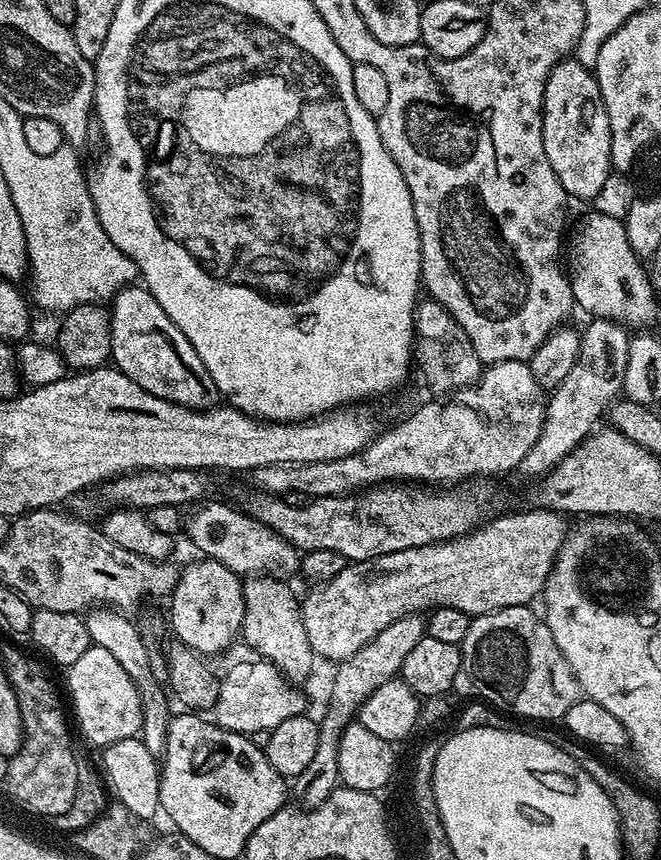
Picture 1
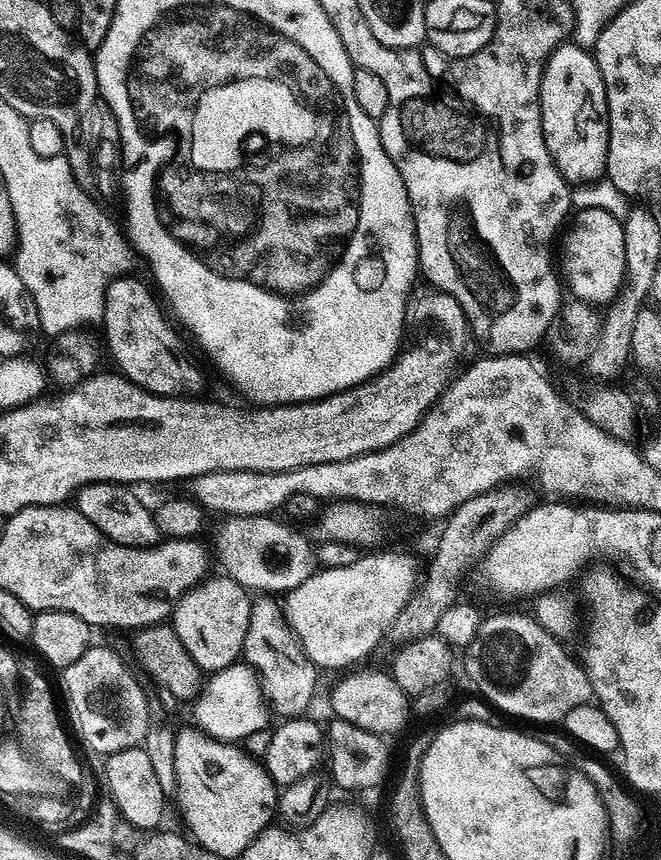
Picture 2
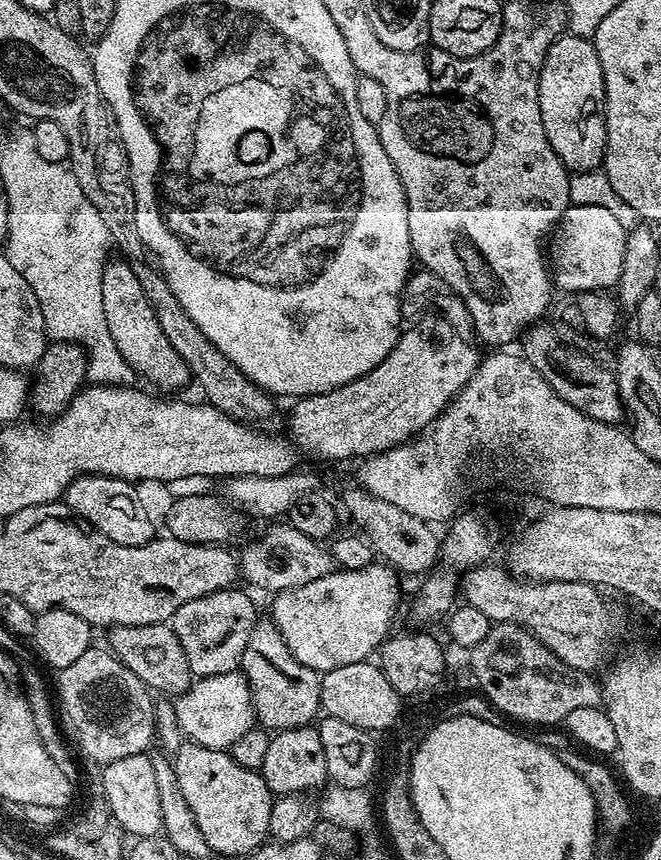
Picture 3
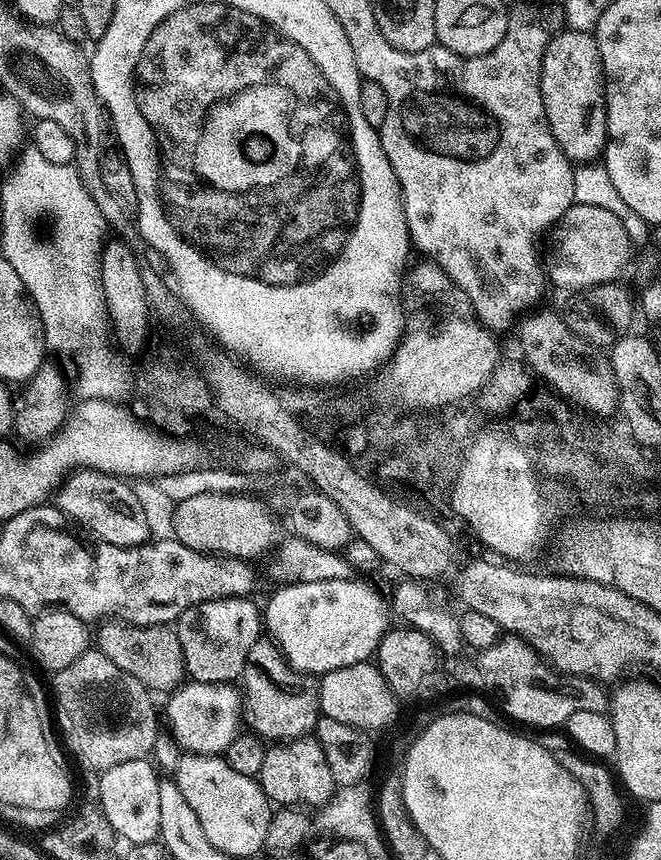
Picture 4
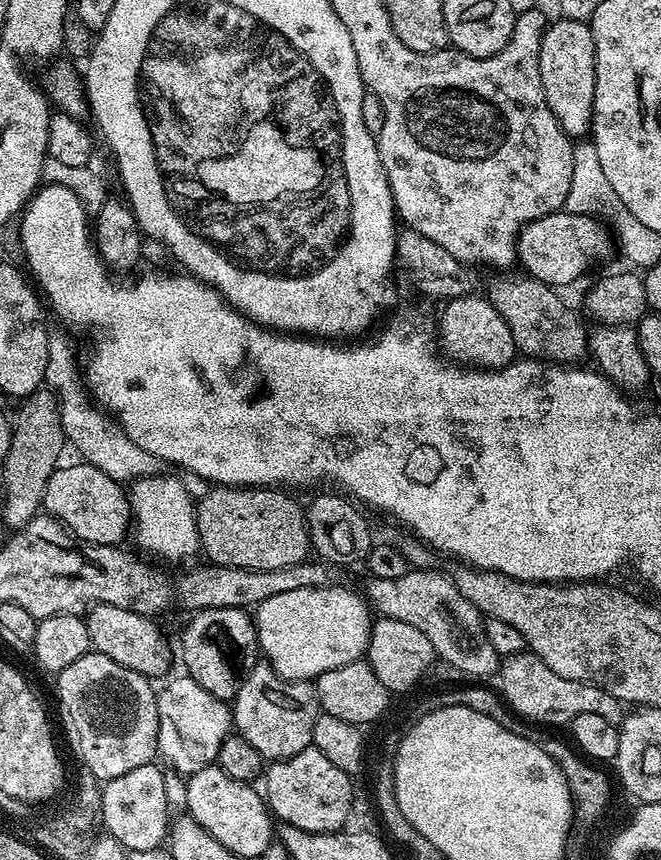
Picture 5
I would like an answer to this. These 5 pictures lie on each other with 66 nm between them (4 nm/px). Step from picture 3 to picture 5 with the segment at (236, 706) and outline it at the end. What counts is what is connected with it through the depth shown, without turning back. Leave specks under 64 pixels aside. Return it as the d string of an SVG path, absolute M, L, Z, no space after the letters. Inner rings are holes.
M180 674L177 680L169 679L163 689L159 689L156 701L158 702L158 752L162 757L163 763L167 767L181 774L191 774L198 772L203 768L215 765L217 763L220 747L226 737L233 731L232 710L225 701L214 698L198 682L194 682L192 677L187 674Z

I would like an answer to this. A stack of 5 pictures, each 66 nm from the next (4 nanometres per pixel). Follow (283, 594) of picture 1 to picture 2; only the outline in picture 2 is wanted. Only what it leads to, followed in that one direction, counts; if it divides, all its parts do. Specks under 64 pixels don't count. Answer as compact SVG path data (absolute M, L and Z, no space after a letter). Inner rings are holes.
M260 594L253 599L242 656L250 667L256 669L265 699L275 711L277 708L281 712L281 717L300 718L307 713L304 711L308 703L316 696L318 669L292 632L279 599L268 594Z

